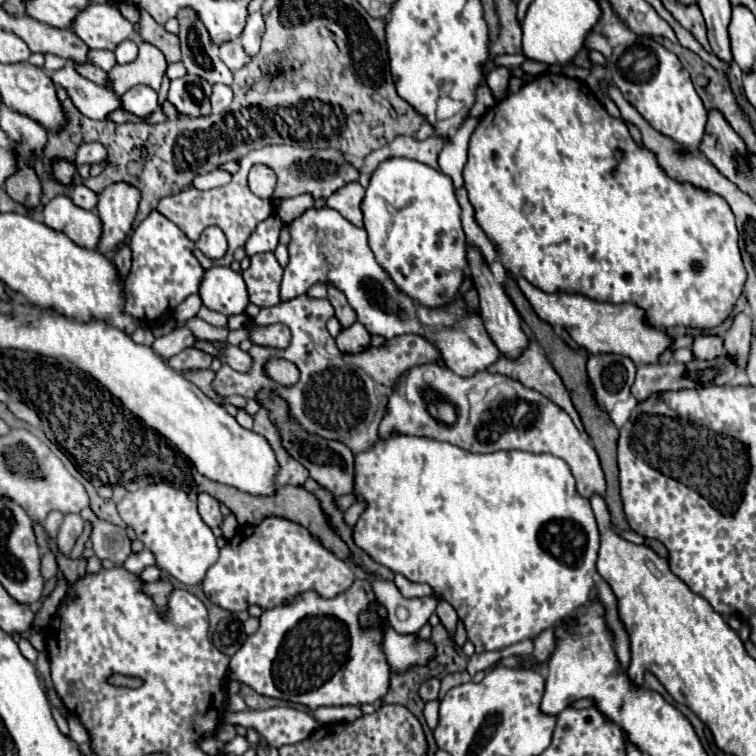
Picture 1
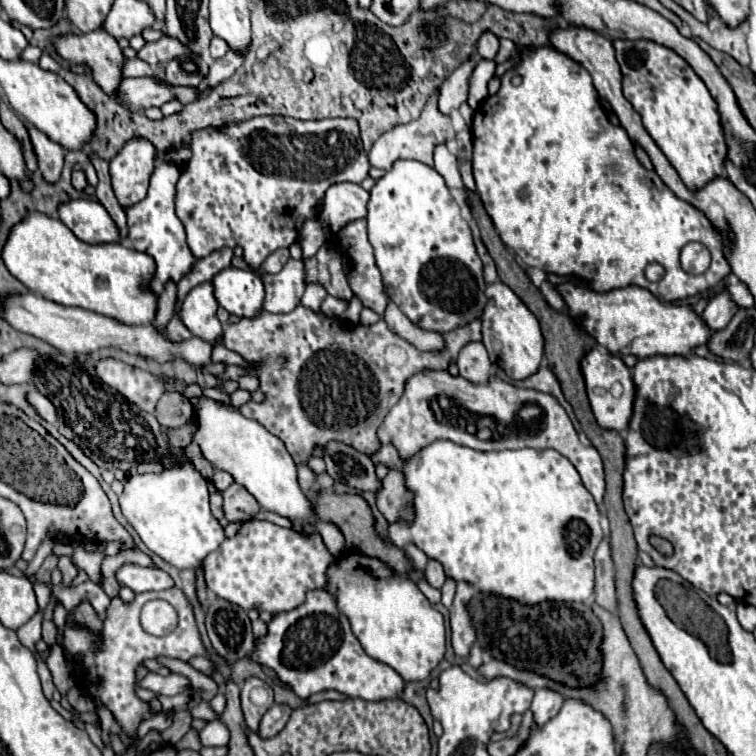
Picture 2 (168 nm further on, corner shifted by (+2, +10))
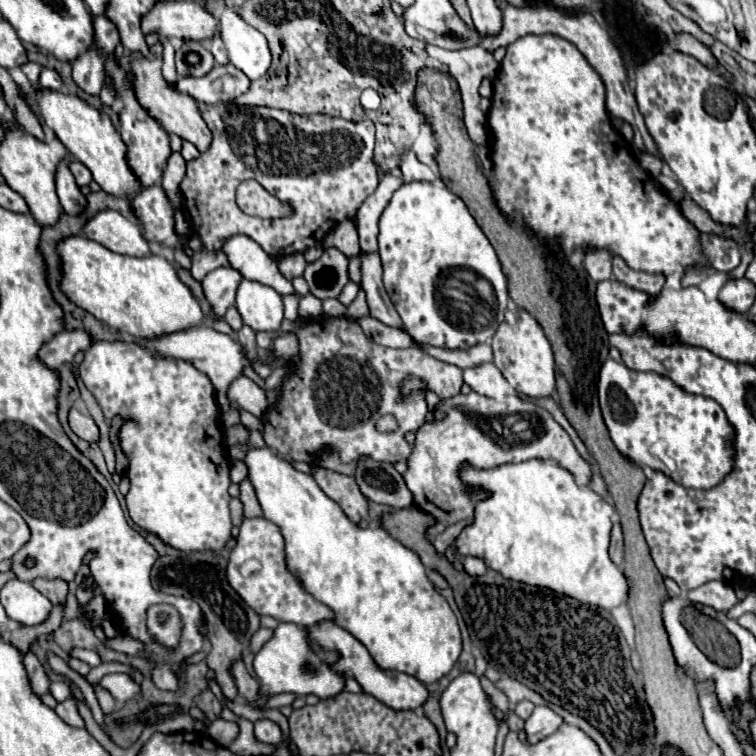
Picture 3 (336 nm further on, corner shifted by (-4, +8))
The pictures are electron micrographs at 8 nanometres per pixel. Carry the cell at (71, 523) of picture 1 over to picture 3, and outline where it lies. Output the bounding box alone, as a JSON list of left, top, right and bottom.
[24,652,50,696]

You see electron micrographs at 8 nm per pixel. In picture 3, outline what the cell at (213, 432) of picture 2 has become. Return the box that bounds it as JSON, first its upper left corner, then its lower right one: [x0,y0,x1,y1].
[244,448,462,684]

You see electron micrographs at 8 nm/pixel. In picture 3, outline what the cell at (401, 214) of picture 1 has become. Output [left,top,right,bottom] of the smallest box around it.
[378,182,508,350]

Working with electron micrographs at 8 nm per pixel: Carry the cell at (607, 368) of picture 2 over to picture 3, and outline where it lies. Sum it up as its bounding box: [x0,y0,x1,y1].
[598,358,734,490]

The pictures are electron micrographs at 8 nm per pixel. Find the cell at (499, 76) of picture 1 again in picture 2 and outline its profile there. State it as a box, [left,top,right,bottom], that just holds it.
[478,32,498,60]

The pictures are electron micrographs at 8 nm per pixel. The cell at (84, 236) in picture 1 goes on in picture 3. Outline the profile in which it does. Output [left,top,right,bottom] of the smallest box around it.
[84,210,150,256]

